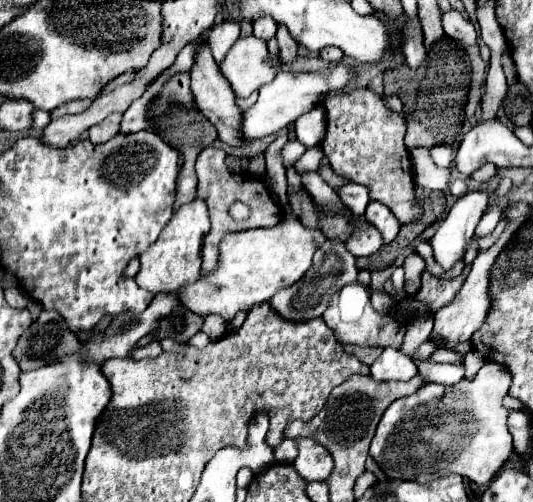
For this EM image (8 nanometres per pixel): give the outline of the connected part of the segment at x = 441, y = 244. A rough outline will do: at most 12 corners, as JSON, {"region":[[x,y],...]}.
{"region":[[489,190],[461,196],[431,238],[449,270],[487,210]]}

